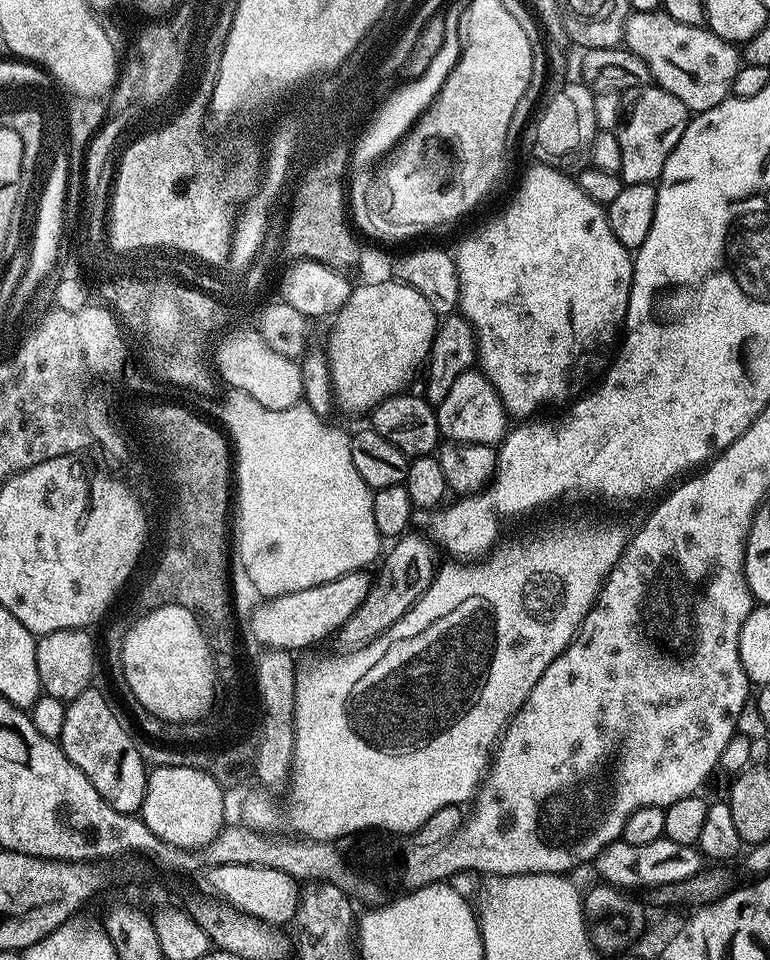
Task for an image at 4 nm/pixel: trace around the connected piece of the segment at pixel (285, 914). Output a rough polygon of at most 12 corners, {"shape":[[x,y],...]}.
{"shape":[[218,864],[211,891],[277,926],[295,921],[302,888],[290,874]]}

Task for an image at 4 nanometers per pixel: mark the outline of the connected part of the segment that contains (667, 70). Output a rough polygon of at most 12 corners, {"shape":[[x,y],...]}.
{"shape":[[663,10],[633,11],[627,51],[705,112],[729,99],[737,45]]}

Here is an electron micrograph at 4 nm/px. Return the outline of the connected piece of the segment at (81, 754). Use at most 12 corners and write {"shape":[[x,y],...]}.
{"shape":[[93,686],[59,745],[114,810],[144,807],[149,769]]}

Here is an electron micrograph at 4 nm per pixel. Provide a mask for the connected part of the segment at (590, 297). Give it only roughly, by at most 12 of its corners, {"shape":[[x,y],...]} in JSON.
{"shape":[[543,162],[454,248],[509,417],[587,389],[633,253]]}

